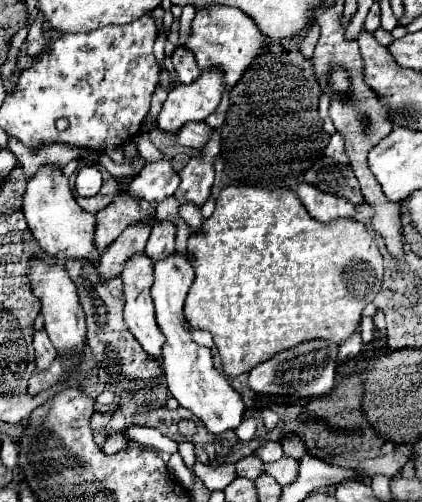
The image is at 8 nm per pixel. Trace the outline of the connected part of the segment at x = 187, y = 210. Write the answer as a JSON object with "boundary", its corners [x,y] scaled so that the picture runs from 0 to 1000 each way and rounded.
{"boundary":[[[434,406],[434,410],[424,414],[424,426],[429,426],[429,434],[443,442],[443,450],[453,454],[453,466],[467,466],[472,454],[476,454],[476,446],[481,446],[481,434],[476,434],[472,414],[467,414],[462,406]]]}

